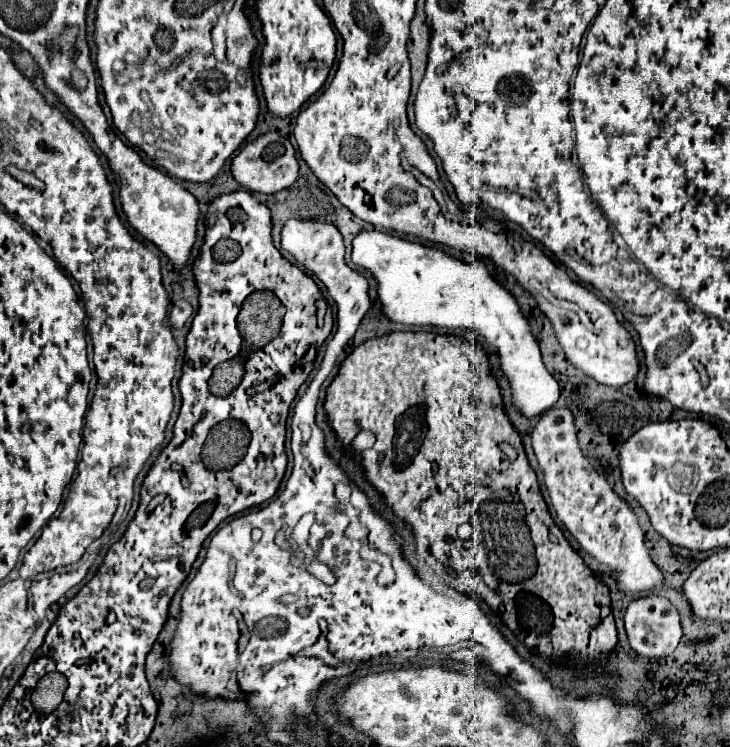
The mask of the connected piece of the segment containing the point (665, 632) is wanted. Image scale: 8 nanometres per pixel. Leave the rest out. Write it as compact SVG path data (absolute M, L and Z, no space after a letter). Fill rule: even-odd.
M650 595L644 599L632 601L626 609L624 623L626 623L630 647L642 657L666 657L670 653L674 653L674 649L678 647L678 643L682 639L682 627L680 627L678 611L662 595Z

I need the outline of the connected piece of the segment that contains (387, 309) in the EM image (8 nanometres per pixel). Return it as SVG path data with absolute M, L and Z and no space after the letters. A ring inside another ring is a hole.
M362 231L352 241L352 263L358 267L364 267L376 279L378 283L376 293L382 305L380 309L390 321L402 323L402 325L414 325L414 327L430 325L430 327L438 327L446 331L472 329L478 335L482 335L486 343L496 351L500 371L510 383L512 405L524 419L534 421L538 419L538 415L544 415L544 411L550 411L552 405L558 403L560 399L558 381L546 371L540 349L538 349L538 341L530 333L530 325L526 317L522 315L514 297L488 273L482 261L462 263L462 261L452 259L440 249L428 249L420 243L412 243L412 241L382 233L382 231Z

